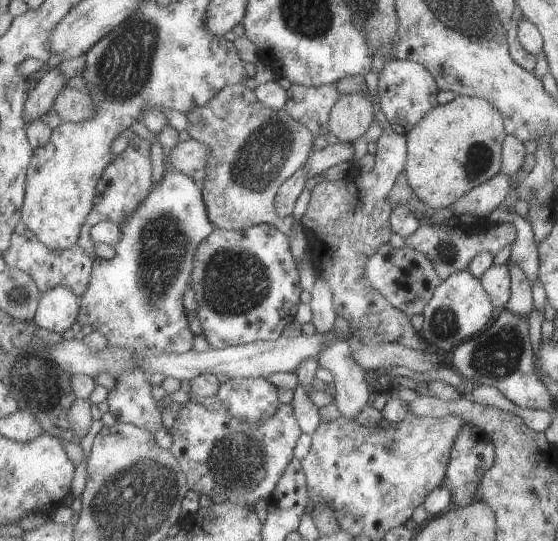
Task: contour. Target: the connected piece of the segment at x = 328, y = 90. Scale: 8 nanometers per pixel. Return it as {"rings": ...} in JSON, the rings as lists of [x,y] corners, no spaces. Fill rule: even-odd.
{"rings":[[[293,84],[288,89],[288,101],[284,109],[306,124],[310,133],[317,138],[328,133],[327,119],[333,103],[340,96],[333,84],[318,87]]]}

